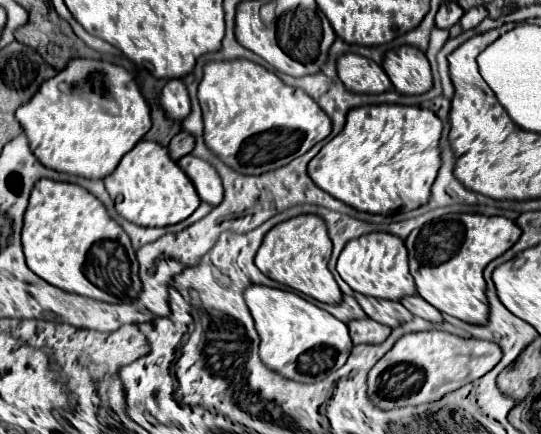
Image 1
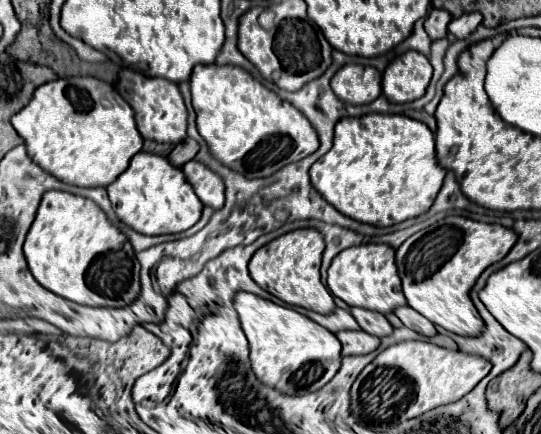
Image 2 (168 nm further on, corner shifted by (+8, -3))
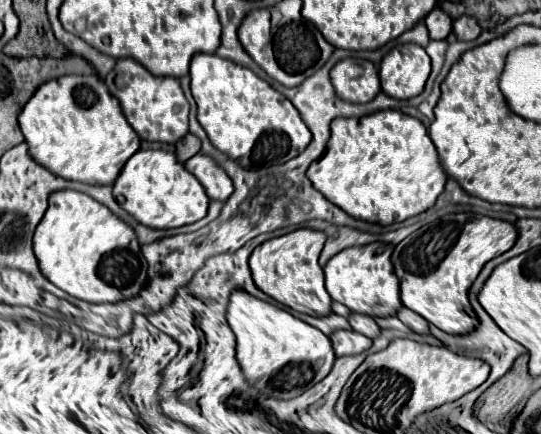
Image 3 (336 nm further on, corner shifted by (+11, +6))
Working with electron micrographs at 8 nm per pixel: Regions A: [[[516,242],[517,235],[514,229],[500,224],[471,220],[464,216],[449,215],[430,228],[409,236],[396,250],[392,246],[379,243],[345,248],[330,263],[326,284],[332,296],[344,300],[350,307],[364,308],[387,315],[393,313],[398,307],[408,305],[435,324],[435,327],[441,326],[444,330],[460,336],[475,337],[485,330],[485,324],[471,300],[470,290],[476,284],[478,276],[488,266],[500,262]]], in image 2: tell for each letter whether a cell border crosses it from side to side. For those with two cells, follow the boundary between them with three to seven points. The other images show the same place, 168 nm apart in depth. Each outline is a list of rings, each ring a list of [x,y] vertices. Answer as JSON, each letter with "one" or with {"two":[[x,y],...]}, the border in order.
{"A":{"two":[[396,250],[394,253],[394,263],[407,304]]}}

